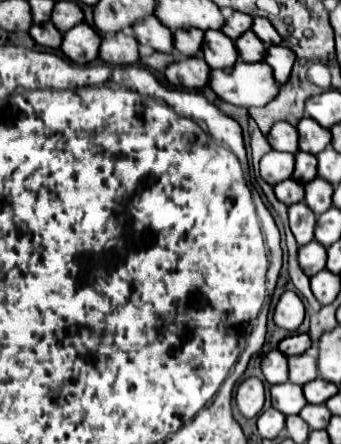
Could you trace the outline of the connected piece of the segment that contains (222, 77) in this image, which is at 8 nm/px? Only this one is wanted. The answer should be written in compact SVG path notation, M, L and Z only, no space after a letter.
M237 60L231 66L231 70L221 70L221 68L211 70L209 72L209 86L225 102L235 104L235 106L243 106L243 108L265 106L267 102L271 102L277 96L277 88L279 88L277 82L273 80L273 70L269 68L269 64L265 64L265 62L249 64L243 60Z

